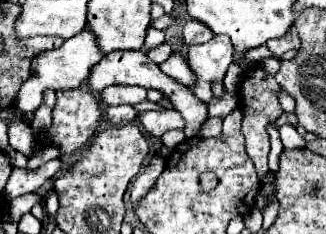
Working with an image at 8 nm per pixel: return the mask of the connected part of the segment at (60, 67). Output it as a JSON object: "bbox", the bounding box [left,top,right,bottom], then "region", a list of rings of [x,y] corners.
{"bbox":[16,29,102,111],"region":[[[90,29],[80,31],[80,35],[70,37],[62,43],[62,47],[58,49],[50,49],[50,51],[42,51],[36,57],[32,57],[32,65],[30,65],[30,77],[24,83],[24,87],[20,89],[20,95],[16,97],[16,105],[22,107],[22,111],[36,111],[42,101],[44,101],[44,93],[48,89],[52,91],[70,91],[70,89],[78,89],[82,85],[82,81],[88,77],[88,71],[100,61],[102,51],[96,45],[96,35]]]}

